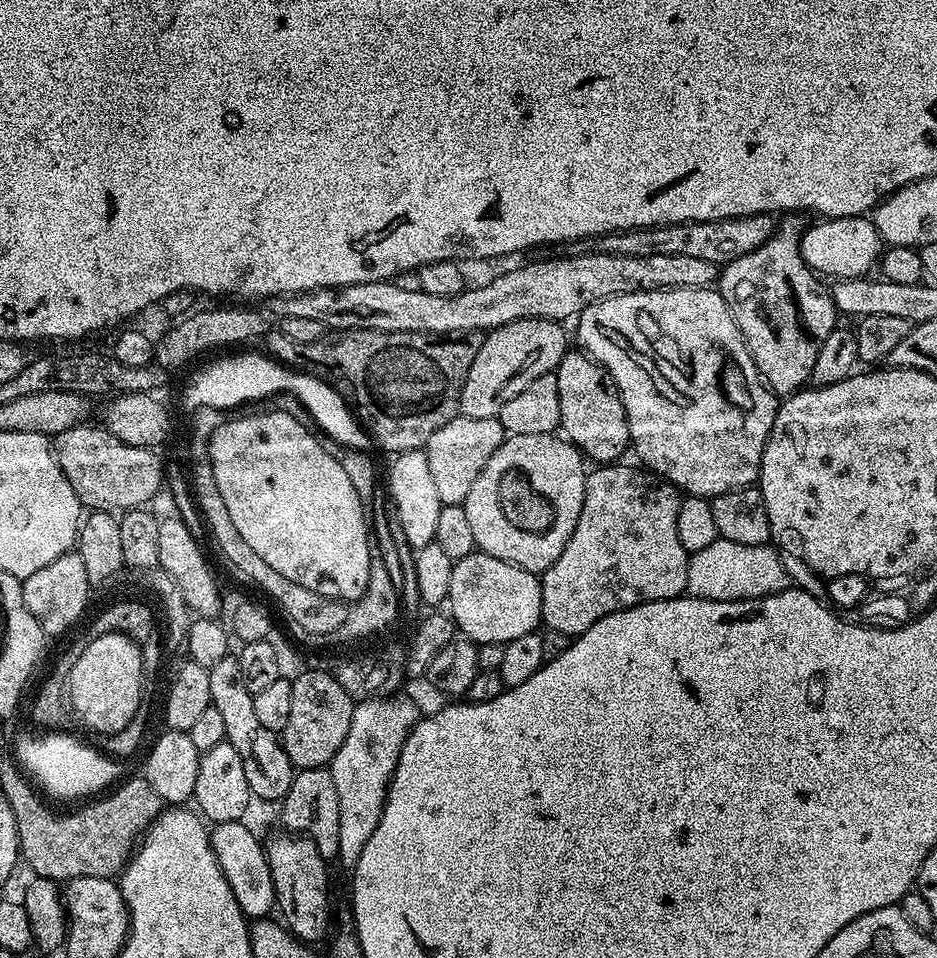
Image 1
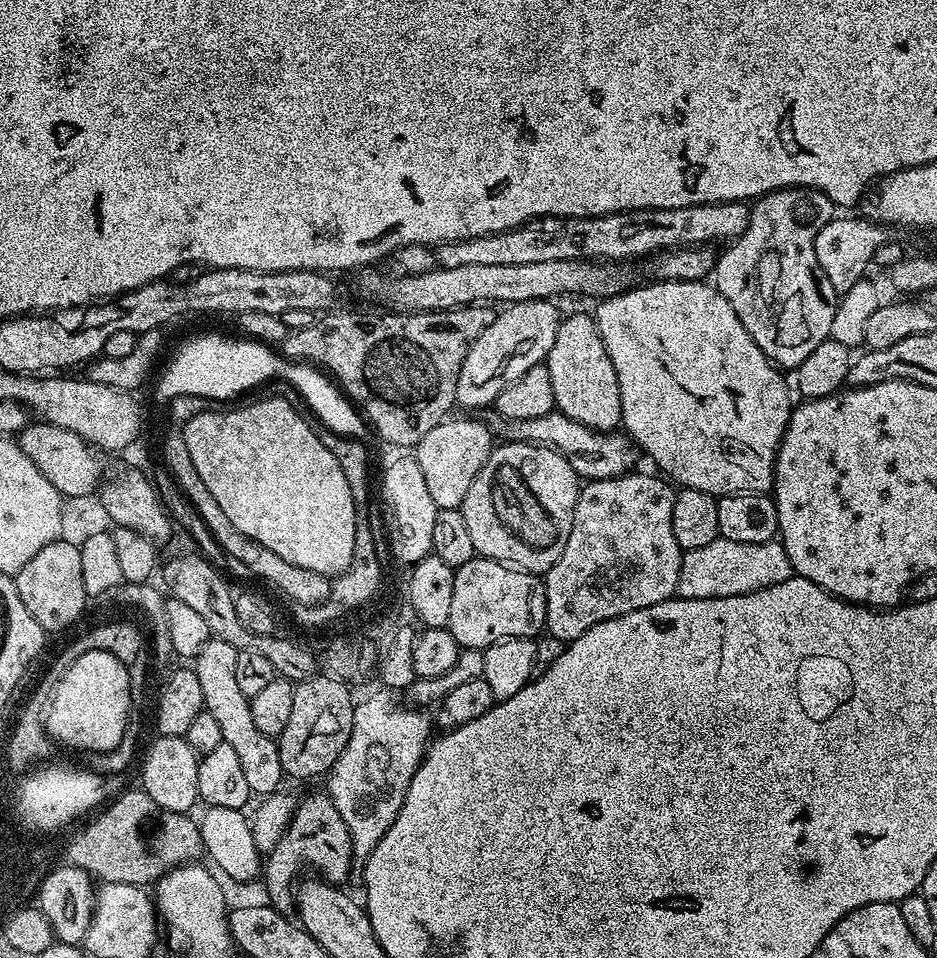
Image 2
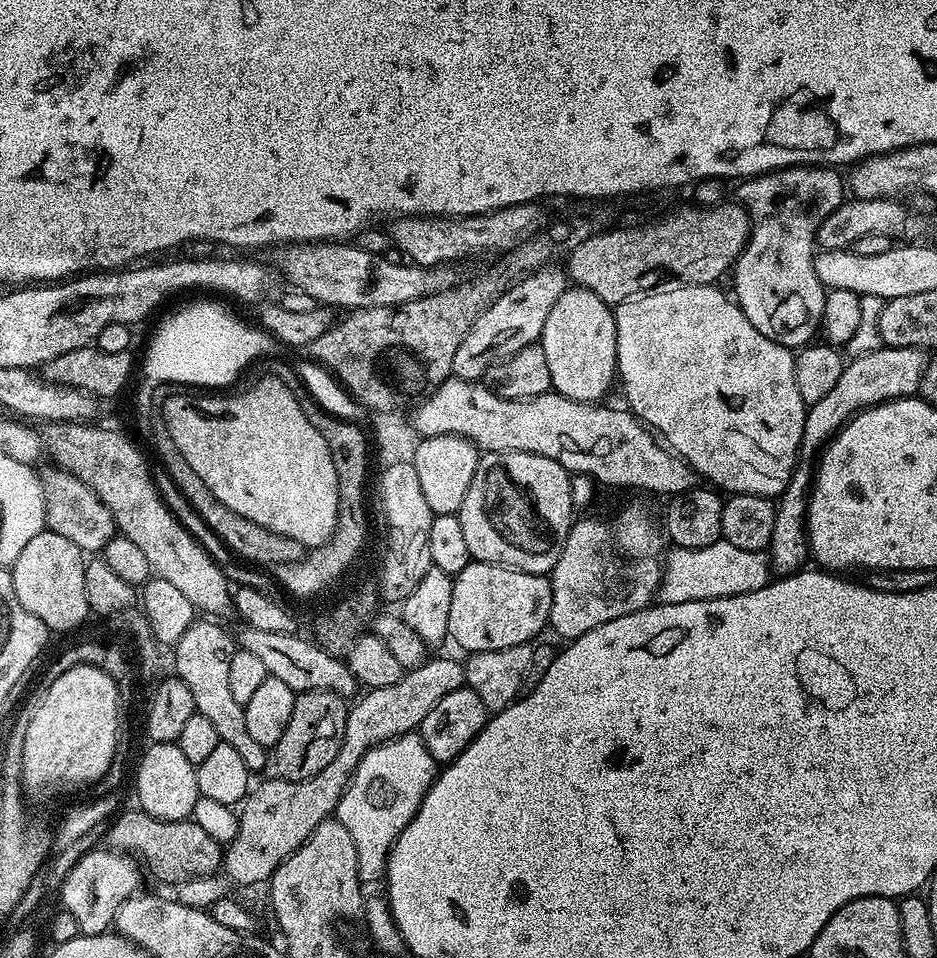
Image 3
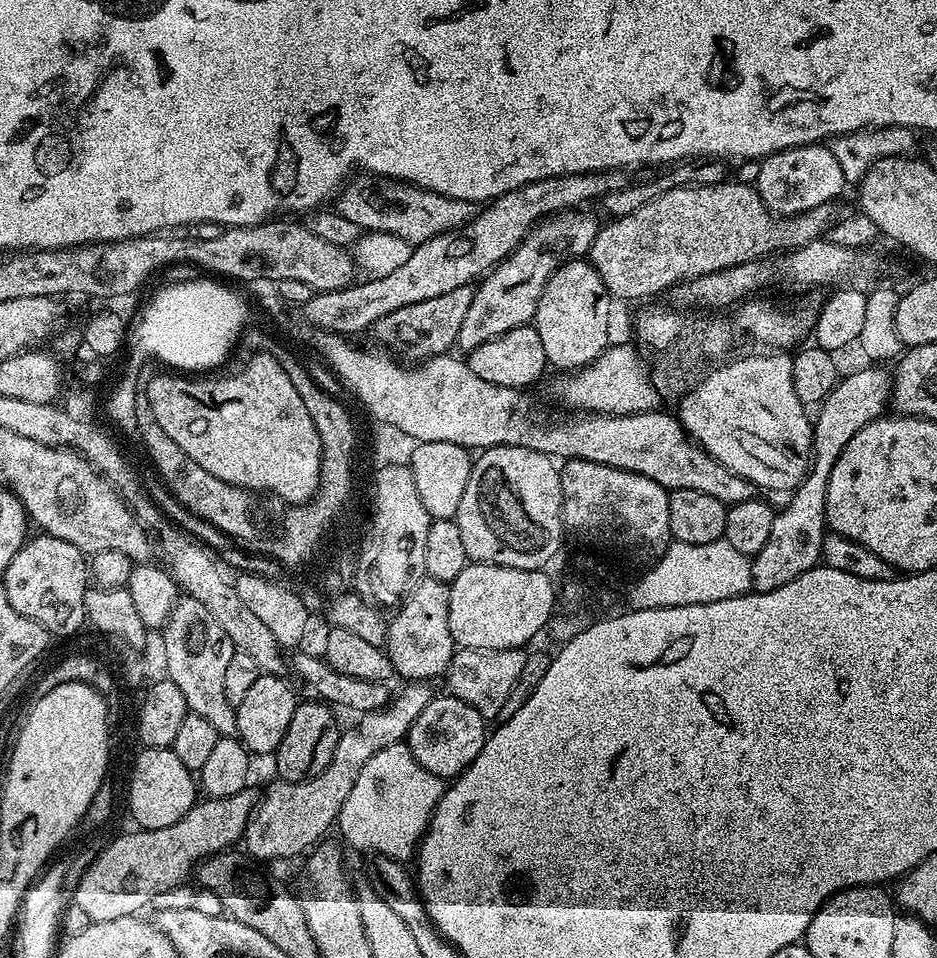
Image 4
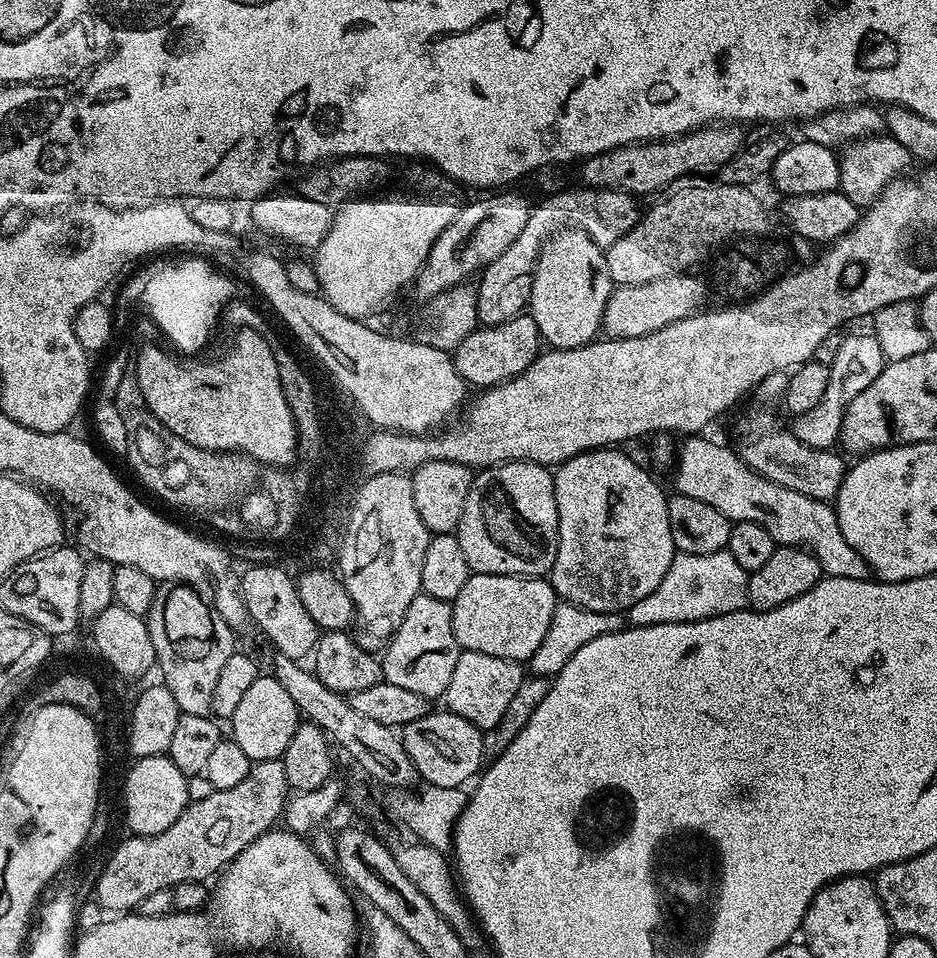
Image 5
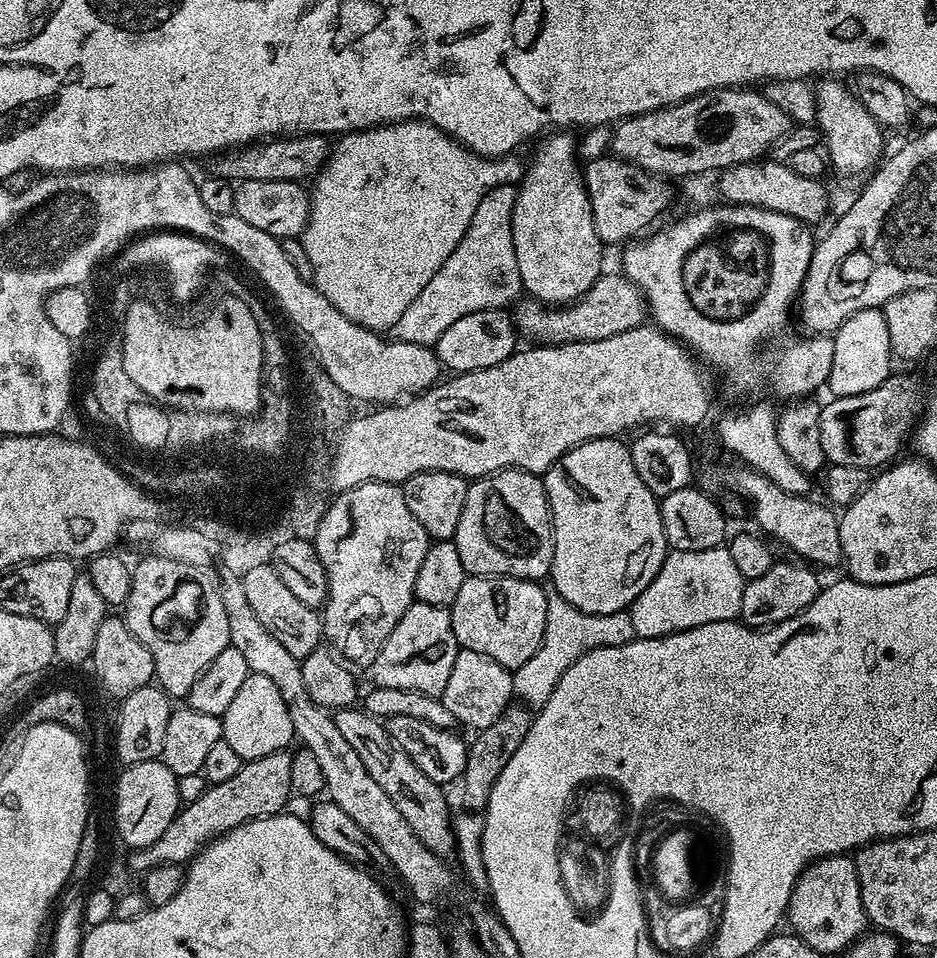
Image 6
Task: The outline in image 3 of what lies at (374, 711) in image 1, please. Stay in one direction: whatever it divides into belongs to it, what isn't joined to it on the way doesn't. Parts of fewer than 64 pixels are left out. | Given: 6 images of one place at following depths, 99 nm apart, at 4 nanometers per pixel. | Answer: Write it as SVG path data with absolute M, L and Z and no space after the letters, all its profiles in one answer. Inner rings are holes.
M419 731L408 732L405 736L395 736L383 744L375 744L358 762L351 782L346 786L342 798L338 802L334 816L346 826L350 839L354 841L354 850L358 850L358 874L361 885L368 886L376 879L383 877L388 863L388 851L394 846L398 834L406 830L406 826L414 818L418 806L424 801L428 787L436 781L438 762L426 750Z

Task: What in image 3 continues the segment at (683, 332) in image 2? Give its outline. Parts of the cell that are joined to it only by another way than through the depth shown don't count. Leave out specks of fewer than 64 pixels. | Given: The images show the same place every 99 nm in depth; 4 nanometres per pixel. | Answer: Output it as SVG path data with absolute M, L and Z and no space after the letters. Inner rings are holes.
M681 283L680 288L668 288L665 292L661 290L649 290L641 295L632 297L631 300L624 300L618 305L615 305L614 311L616 314L616 371L618 373L619 383L624 383L624 396L628 399L626 403L627 411L631 412L641 424L647 426L675 455L679 456L684 463L690 465L696 471L697 477L704 476L709 485L713 489L719 490L724 494L739 494L742 496L767 496L769 498L779 497L781 492L786 490L786 486L792 477L792 471L796 468L798 457L800 456L800 443L802 442L802 434L804 433L804 414L806 405L802 394L798 394L798 382L794 378L794 352L791 348L783 348L778 342L774 342L770 338L766 338L766 334L758 334L758 330L754 330L754 326L750 326L750 318L746 318L746 314L742 314L742 310L737 306L735 299L727 291L716 288L715 283L710 284L685 284Z

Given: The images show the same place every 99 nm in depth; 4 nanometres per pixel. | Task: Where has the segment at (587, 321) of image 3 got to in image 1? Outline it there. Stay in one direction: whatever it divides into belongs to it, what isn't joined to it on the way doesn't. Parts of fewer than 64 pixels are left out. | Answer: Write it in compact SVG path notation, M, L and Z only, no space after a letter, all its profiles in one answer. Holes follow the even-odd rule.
M569 350L555 370L558 378L558 406L562 406L560 428L563 435L571 440L589 461L603 466L621 459L624 451L630 448L628 415L620 397L618 386L608 376L608 371L597 360L593 360L583 350Z

